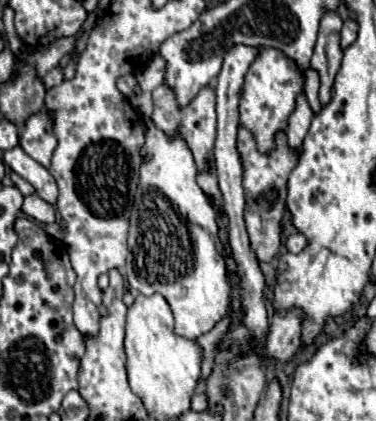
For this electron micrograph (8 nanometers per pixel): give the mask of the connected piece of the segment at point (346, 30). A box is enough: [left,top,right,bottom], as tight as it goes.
[341,19,357,49]

